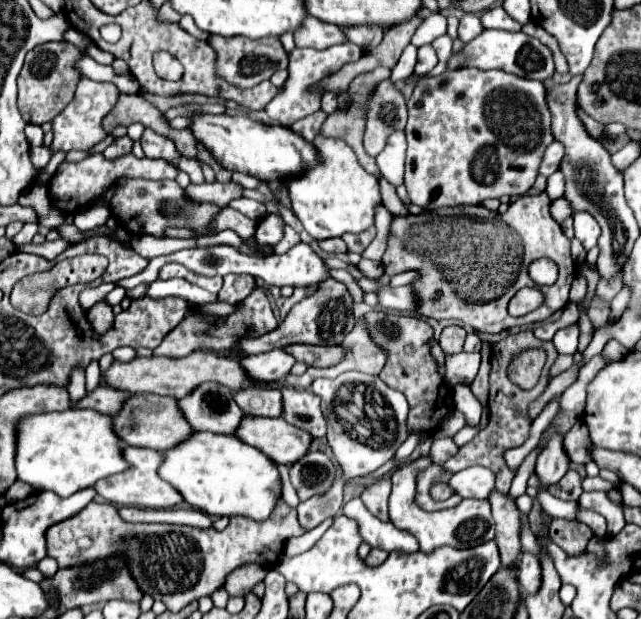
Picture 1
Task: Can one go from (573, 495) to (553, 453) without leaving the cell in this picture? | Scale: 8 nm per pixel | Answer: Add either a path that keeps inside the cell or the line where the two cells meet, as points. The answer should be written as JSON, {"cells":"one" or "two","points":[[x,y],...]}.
{"cells":"two","points":[[549,490],[549,487],[556,485],[567,474],[568,470]]}

